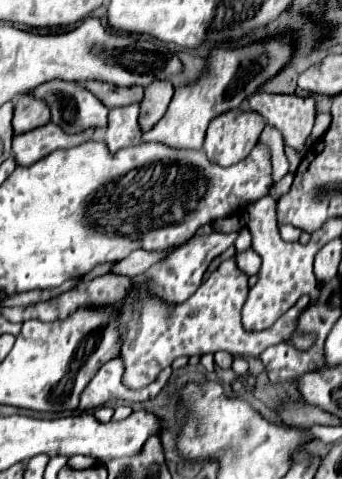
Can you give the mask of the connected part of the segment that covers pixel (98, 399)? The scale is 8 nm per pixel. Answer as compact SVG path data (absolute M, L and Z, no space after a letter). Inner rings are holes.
M115 358L109 364L103 364L101 370L95 374L95 378L85 388L85 392L81 394L79 410L91 410L91 408L103 406L105 402L115 400L115 398L117 400L129 400L129 402L145 402L145 400L149 400L161 392L161 388L165 386L165 382L171 376L171 368L165 368L157 376L157 380L153 384L149 384L147 388L133 390L133 392L123 386L121 376L123 376L121 358Z

